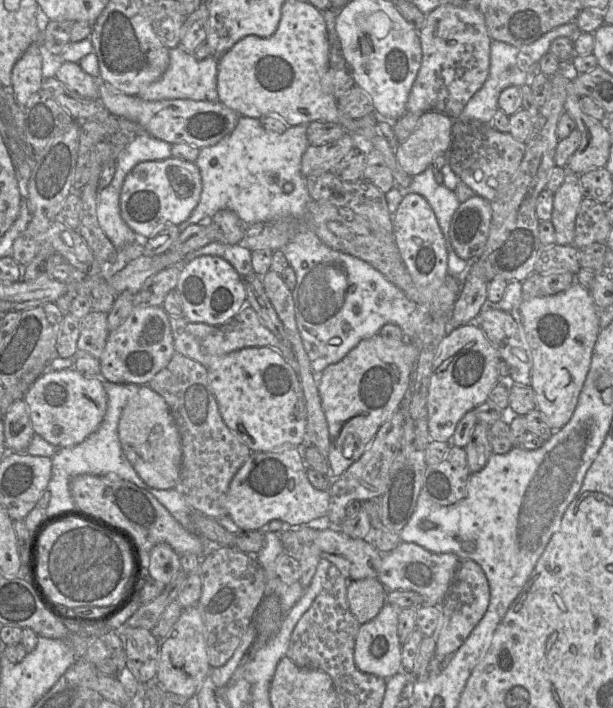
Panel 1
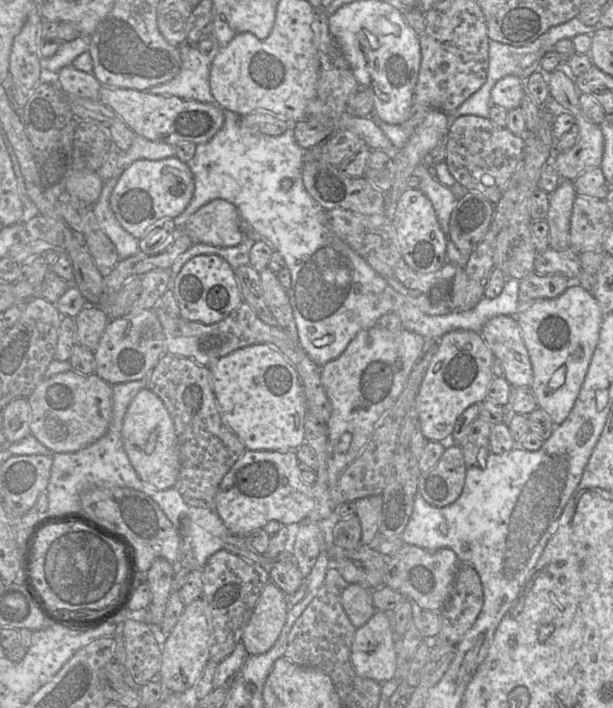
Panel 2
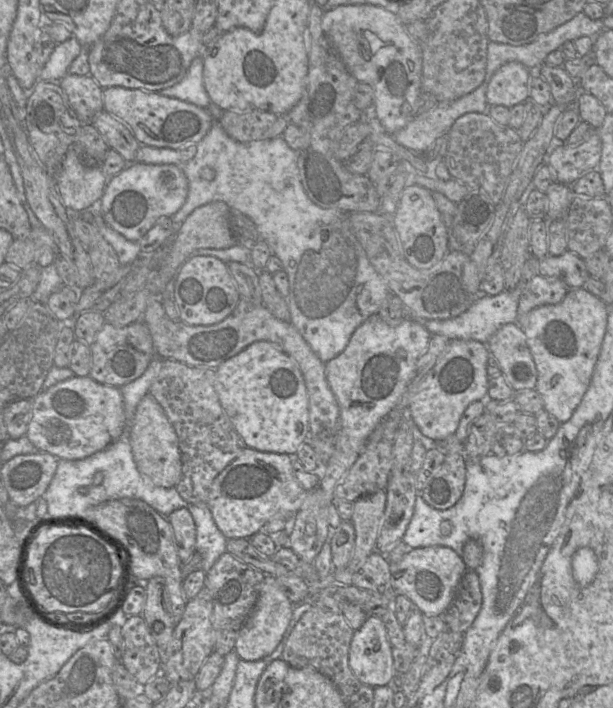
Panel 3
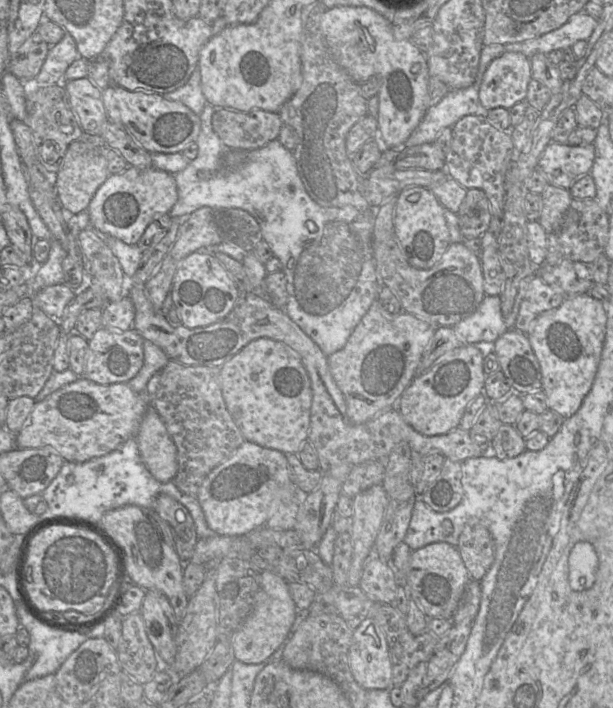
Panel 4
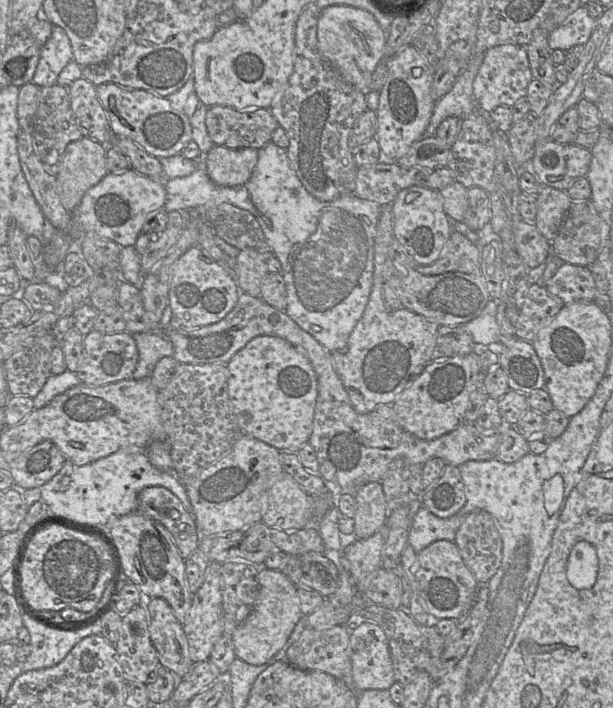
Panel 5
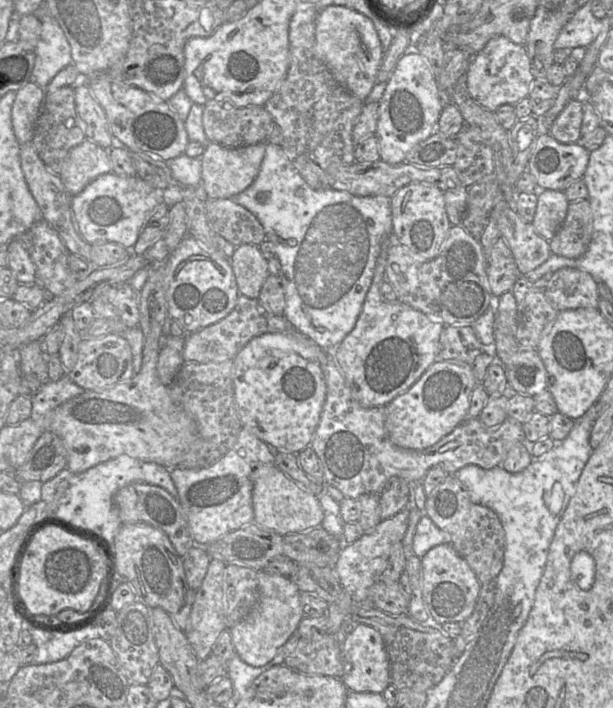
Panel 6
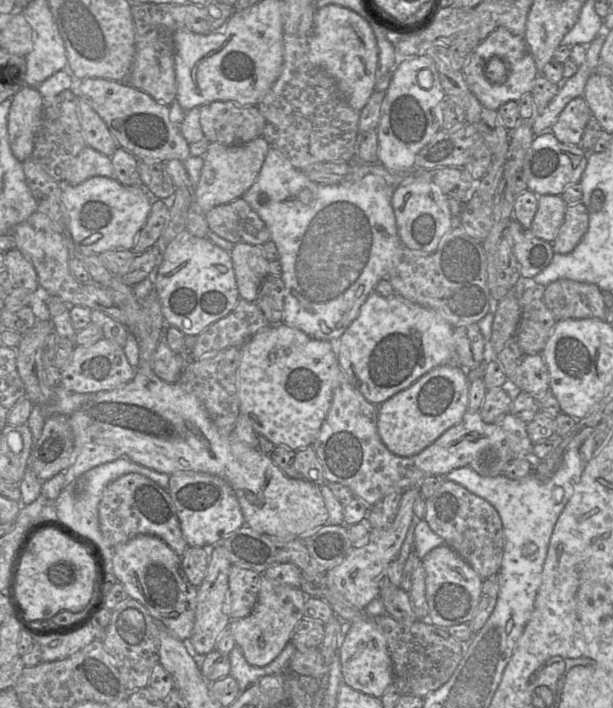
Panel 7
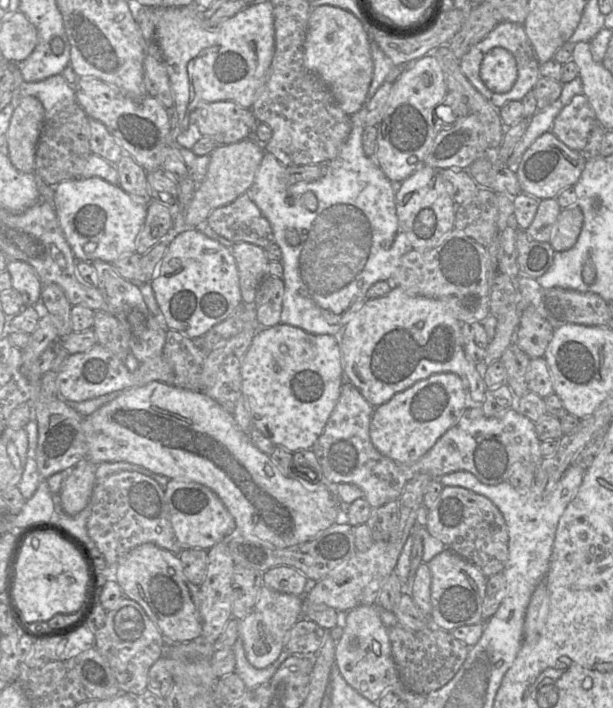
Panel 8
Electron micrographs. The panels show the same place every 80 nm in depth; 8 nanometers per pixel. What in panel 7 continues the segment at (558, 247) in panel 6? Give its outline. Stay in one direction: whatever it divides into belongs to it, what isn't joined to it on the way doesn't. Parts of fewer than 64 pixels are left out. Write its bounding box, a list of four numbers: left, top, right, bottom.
[551,202,589,253]

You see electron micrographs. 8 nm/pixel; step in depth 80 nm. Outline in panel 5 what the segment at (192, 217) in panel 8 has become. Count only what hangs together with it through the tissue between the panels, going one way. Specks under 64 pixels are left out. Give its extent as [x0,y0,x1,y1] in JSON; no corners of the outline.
[205,145,258,187]

